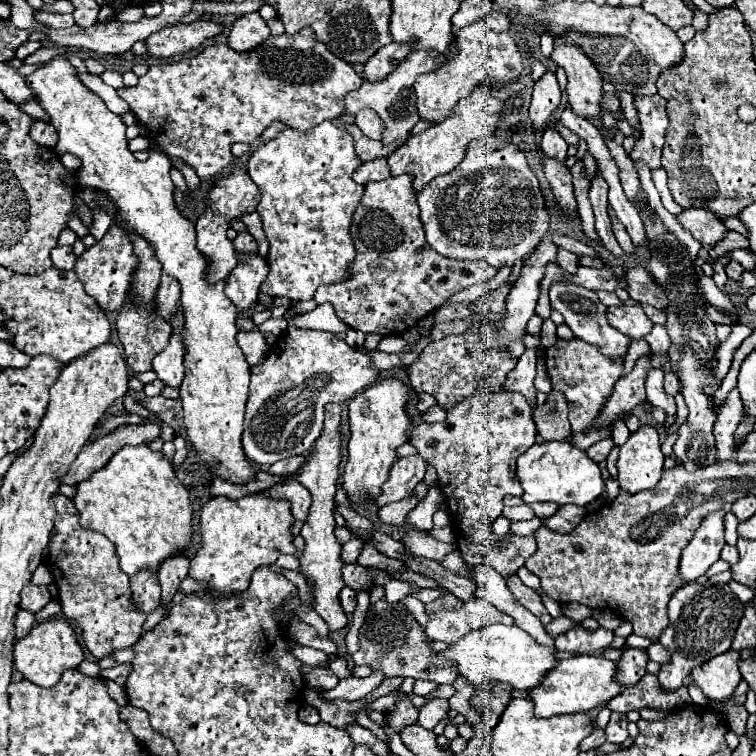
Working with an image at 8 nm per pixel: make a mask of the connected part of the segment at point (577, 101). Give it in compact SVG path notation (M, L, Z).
M555 39L551 59L567 73L567 97L573 111L581 117L601 113L599 99L603 95L603 79L597 67L593 67L591 59L587 59L583 49L575 47L575 43L571 41Z

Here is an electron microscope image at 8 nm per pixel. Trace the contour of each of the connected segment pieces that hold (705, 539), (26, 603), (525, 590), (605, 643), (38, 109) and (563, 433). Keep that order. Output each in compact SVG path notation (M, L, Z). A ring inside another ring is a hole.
M713 511L711 515L707 515L695 531L695 537L685 547L679 565L679 573L685 583L705 575L707 569L719 559L719 553L725 545L725 513L727 511Z
M29 581L21 591L21 607L31 613L37 613L39 609L43 609L49 601L51 601L51 593L47 585L33 585Z
M517 575L507 577L507 583L509 583L509 589L511 589L511 593L515 595L515 599L517 599L523 607L527 607L535 617L539 617L539 621L541 621L543 625L547 625L547 623L553 619L553 617L547 613L547 609L545 609L541 597L539 597L531 587L527 587Z
M577 623L571 631L565 631L555 639L557 651L575 651L575 653L597 653L601 649L607 649L613 641L613 631L607 631L603 627L595 631L587 631Z
M29 101L29 103L23 103L23 105L19 105L25 113L29 111L35 119L39 119L39 121L49 121L49 115L47 115L47 111L37 103L37 101Z
M551 391L543 405L537 405L533 419L539 435L545 441L569 441L571 425L567 419L567 397L561 391Z

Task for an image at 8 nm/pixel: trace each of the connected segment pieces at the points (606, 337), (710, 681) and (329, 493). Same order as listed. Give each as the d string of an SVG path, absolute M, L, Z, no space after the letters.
M553 283L549 289L549 297L551 297L551 307L565 317L565 323L575 333L575 337L593 345L601 345L601 351L609 357L619 357L627 353L629 339L609 325L605 317L607 307L597 299L595 291L587 291L585 287L579 287L575 283Z
M729 649L727 653L717 655L707 663L695 667L691 671L691 677L695 685L701 687L709 699L725 701L741 681L739 659L741 659L741 653Z
M327 405L325 411L327 413L325 413L323 433L315 441L313 453L307 457L307 463L299 469L299 473L295 477L313 495L313 505L311 505L309 517L307 517L307 521L303 525L303 531L301 531L301 537L305 539L305 551L301 555L301 571L315 579L315 599L317 599L315 611L327 621L329 629L343 629L347 625L347 617L345 617L345 613L341 609L341 603L339 603L339 591L345 587L343 575L341 575L343 561L339 557L341 545L339 545L339 541L333 535L333 531L335 531L335 519L333 519L333 513L335 513L335 491L337 491L339 461L341 461L341 453L339 453L341 407L339 405Z

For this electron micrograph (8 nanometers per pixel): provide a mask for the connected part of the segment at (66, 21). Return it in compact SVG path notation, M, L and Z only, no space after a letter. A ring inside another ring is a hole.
M41 9L35 13L35 19L41 25L51 27L51 29L67 29L67 27L75 25L73 15L59 15L59 13L49 13L49 11L41 11Z

